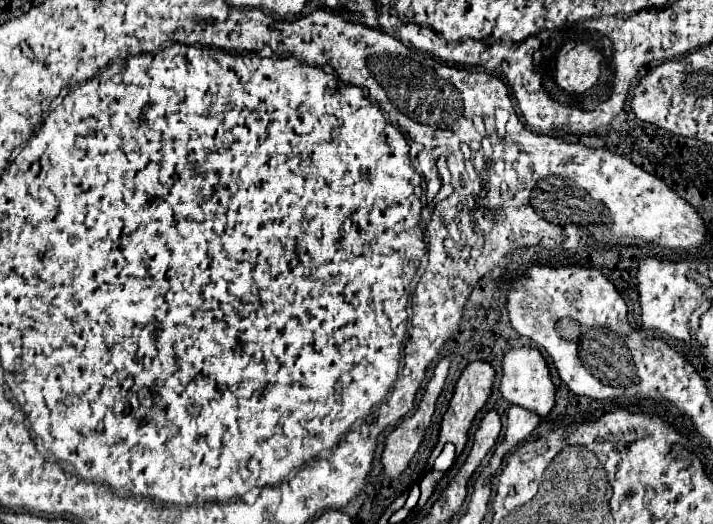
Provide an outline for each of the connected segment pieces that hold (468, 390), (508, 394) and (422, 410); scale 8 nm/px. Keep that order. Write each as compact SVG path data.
M476 361L476 363L470 363L458 383L456 383L456 389L454 389L454 397L450 401L450 407L448 411L444 413L444 419L442 419L442 425L440 425L440 432L438 436L438 442L432 450L428 460L435 460L443 449L443 446L450 441L454 445L466 445L468 441L468 431L472 427L472 421L476 417L476 413L488 403L488 397L492 395L492 385L494 385L494 379L496 379L496 371L492 369L490 363L482 363L482 361Z
M532 347L512 349L510 353L506 353L502 369L504 369L504 373L502 373L502 381L500 381L500 393L504 395L504 399L510 401L512 405L520 405L520 407L540 415L542 419L548 417L548 413L554 409L556 389L554 389L554 383L550 377L548 363L542 357L542 353Z
M444 357L444 359L436 365L436 369L434 369L434 377L432 377L430 383L426 385L424 397L422 397L422 401L420 401L416 413L410 415L410 417L406 417L406 419L386 437L386 447L384 447L384 453L382 453L382 465L384 465L384 473L386 473L388 477L398 479L398 477L408 469L412 457L416 455L416 451L418 451L418 447L420 447L420 443L422 443L422 439L424 439L426 427L430 425L430 419L432 419L432 415L434 415L436 401L438 401L438 397L440 397L440 393L442 393L442 387L444 387L446 375L448 375L448 367L450 367L450 359Z

